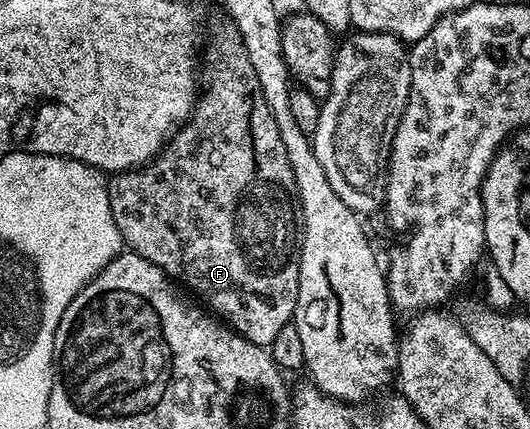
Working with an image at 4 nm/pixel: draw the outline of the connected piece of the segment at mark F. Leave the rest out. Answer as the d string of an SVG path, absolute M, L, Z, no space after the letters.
M229 22L218 24L214 28L214 37L210 45L204 48L204 91L197 97L194 111L185 124L166 141L162 151L154 159L149 160L141 168L132 168L129 172L116 172L109 177L106 189L108 202L112 210L112 222L116 222L116 230L120 230L123 245L140 258L148 258L161 272L165 272L171 281L179 285L187 284L200 299L201 303L217 319L225 322L233 331L238 332L248 342L268 346L280 330L294 319L296 302L298 301L298 254L300 251L300 209L296 178L292 174L292 166L288 162L288 154L284 142L280 140L280 130L272 116L272 110L261 93L259 79L252 70L248 54L244 50L244 42L240 38L240 30Z

